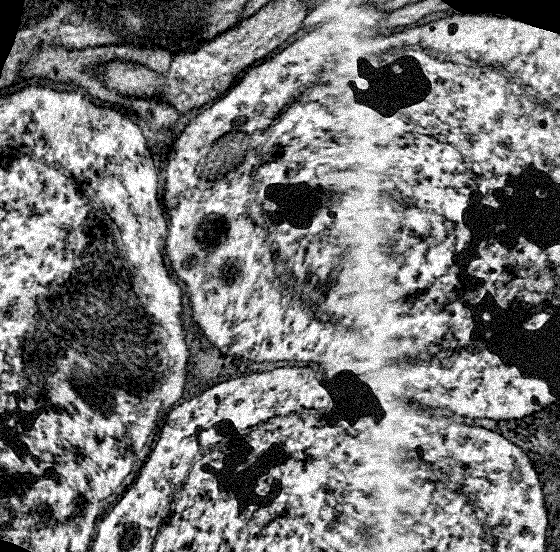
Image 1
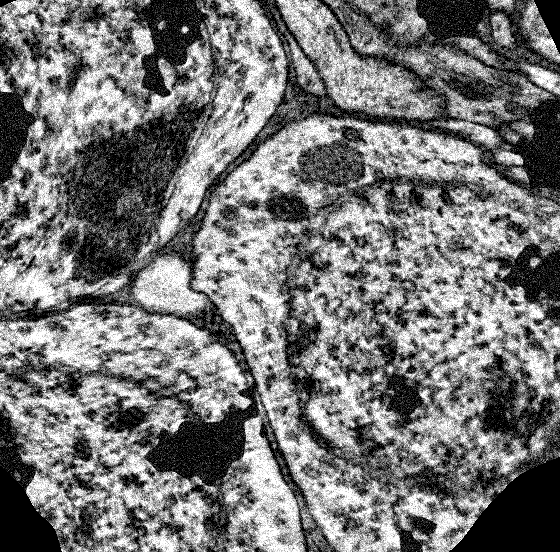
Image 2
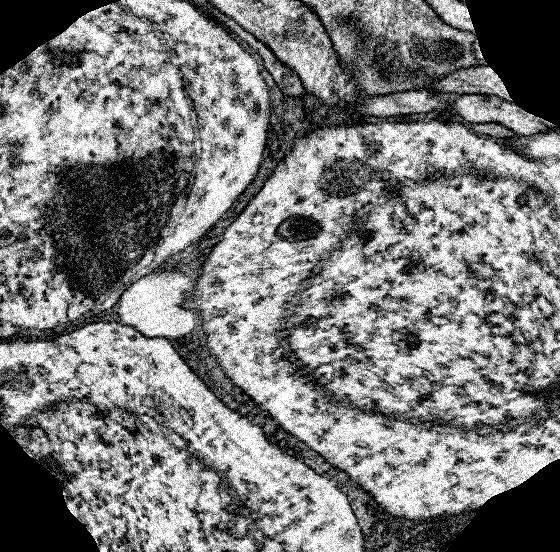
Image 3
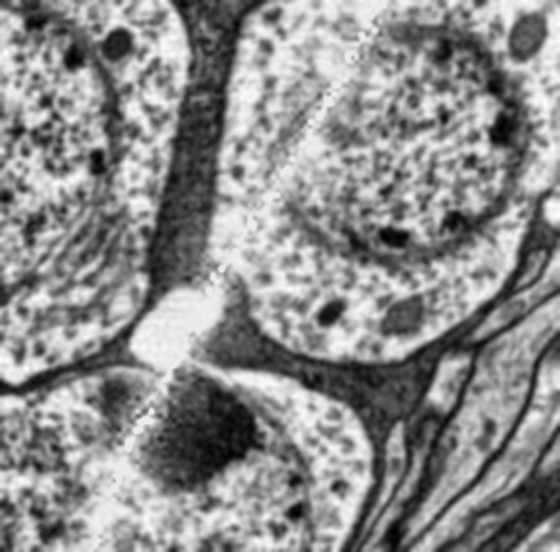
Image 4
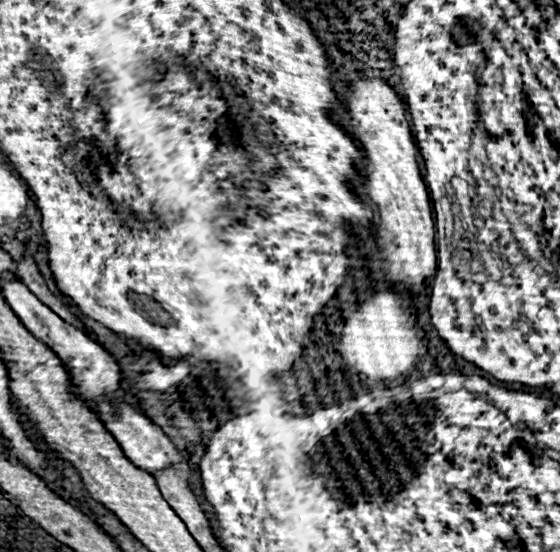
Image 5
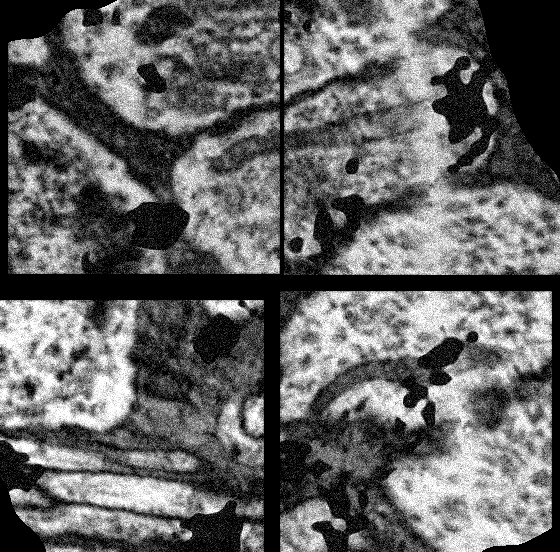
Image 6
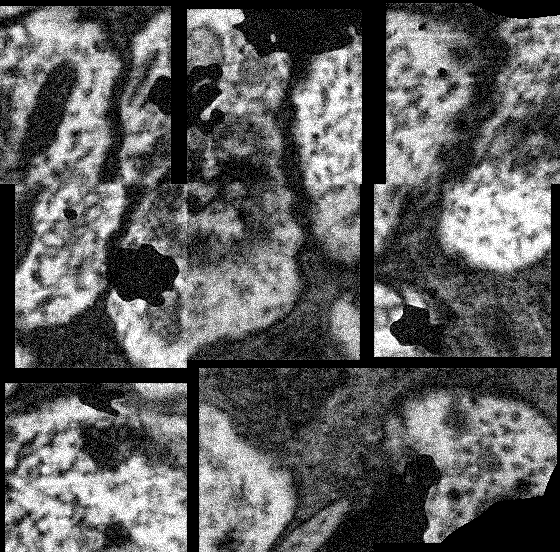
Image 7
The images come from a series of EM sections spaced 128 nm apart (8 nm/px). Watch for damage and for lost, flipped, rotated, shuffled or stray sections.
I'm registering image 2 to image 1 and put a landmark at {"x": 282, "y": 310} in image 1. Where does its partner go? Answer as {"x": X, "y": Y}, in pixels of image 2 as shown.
{"x": 264, "y": 306}

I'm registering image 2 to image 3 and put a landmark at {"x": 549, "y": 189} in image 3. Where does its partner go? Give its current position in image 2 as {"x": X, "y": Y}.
{"x": 537, "y": 236}

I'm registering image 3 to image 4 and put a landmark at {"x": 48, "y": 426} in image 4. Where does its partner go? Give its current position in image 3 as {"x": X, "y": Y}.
{"x": 19, "y": 297}

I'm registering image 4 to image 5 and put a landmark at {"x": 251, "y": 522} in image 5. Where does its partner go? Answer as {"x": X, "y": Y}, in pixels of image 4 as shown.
{"x": 305, "y": 510}

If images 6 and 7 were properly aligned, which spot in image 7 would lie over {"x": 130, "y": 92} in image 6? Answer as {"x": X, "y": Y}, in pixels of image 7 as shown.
{"x": 51, "y": 317}

